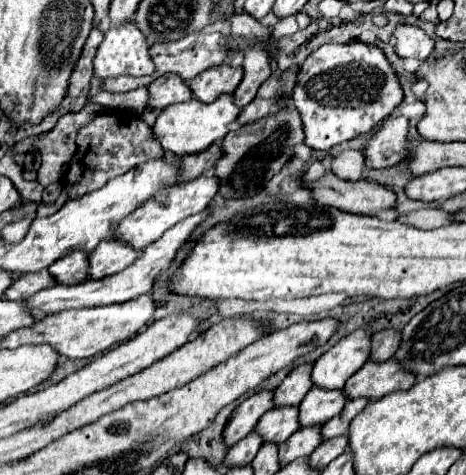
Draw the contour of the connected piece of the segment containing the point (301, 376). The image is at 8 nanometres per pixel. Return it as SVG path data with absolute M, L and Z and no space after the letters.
M302 364L294 368L284 382L274 390L274 406L298 406L300 400L306 396L306 392L314 386L310 380L312 364Z

